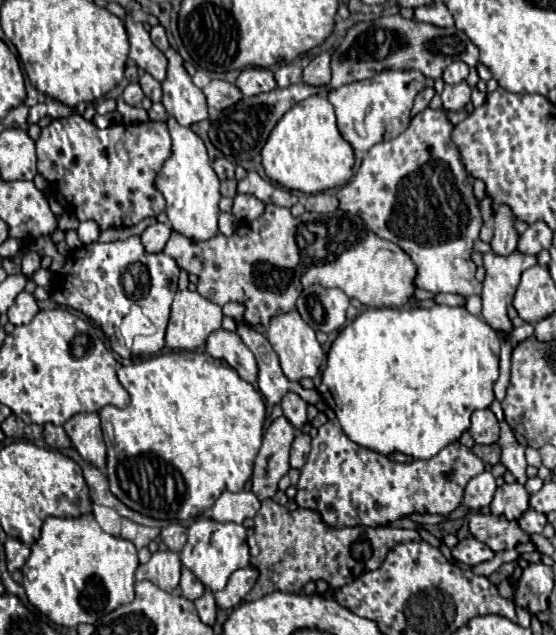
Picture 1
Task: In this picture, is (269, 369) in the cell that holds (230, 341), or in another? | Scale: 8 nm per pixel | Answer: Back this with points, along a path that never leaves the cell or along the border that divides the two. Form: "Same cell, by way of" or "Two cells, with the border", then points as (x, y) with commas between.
Two cells, with the border (237, 331), (240, 338), (242, 338), (242, 342), (250, 348), (255, 356), (258, 367), (256, 386)

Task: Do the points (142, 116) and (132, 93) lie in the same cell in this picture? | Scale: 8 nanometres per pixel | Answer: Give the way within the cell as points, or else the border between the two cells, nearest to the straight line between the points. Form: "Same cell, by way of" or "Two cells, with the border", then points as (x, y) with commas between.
Two cells, with the border (121, 99), (130, 106), (142, 107)

